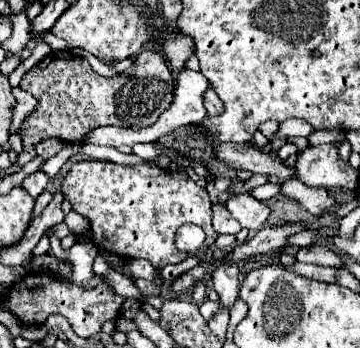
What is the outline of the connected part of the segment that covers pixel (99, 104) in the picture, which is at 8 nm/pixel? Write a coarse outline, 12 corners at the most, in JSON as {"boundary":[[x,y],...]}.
{"boundary":[[51,51],[21,89],[39,107],[17,165],[49,137],[145,129],[171,105],[173,75],[141,51],[113,79]]}

